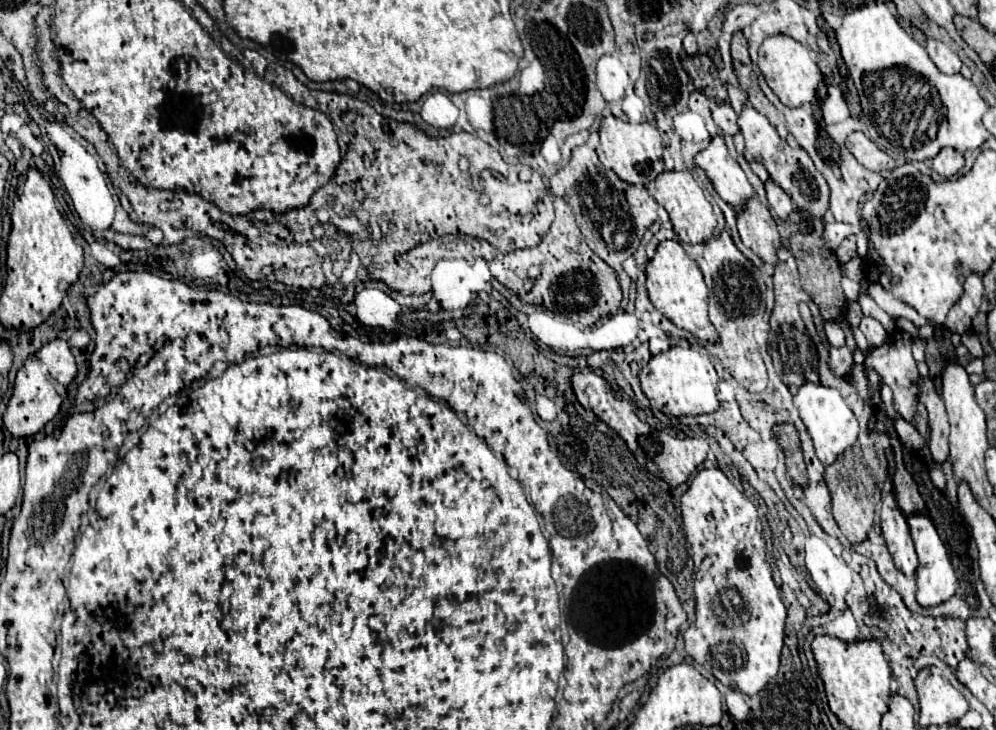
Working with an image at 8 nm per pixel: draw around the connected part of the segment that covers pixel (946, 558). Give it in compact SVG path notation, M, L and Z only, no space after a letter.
M910 515L908 517L908 527L910 527L910 533L912 533L912 539L916 543L916 553L918 553L918 569L916 569L916 577L918 577L918 591L916 591L916 601L922 605L922 607L936 607L944 601L948 601L956 589L960 587L958 579L956 579L956 573L952 569L952 563L950 563L950 555L932 525L932 521L924 515Z

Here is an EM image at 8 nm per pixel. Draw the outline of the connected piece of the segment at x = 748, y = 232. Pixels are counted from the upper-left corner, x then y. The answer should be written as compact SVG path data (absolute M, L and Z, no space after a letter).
M752 197L746 209L738 215L738 231L742 243L750 247L764 263L778 263L778 249L782 247L778 223L772 219L768 207L756 197Z

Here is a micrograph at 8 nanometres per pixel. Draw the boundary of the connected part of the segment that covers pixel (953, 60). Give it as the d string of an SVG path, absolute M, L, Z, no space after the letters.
M928 39L926 43L926 51L930 55L930 59L936 63L936 67L948 75L952 73L960 73L960 67L962 67L962 61L956 53L952 53L952 49L948 45L944 45L942 41L936 41L936 39Z

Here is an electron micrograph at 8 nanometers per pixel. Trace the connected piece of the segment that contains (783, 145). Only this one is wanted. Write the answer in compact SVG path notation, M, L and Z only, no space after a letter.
M744 105L742 113L738 115L738 127L746 139L746 151L754 159L762 161L762 165L768 169L770 177L794 199L798 209L808 211L812 217L822 217L828 209L828 185L826 185L822 173L818 179L818 171L816 171L816 167L810 165L808 155L804 151L790 147L788 141L780 139L780 135L770 125L770 121L764 115L760 115L752 105Z

